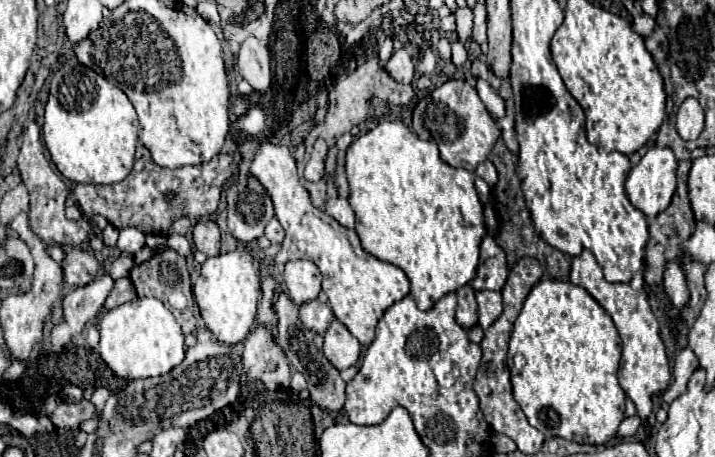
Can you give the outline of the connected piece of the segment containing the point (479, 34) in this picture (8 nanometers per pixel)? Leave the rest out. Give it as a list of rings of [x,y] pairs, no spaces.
[[[476,5],[474,9],[474,35],[472,39],[482,45],[486,41],[486,7],[484,5]]]

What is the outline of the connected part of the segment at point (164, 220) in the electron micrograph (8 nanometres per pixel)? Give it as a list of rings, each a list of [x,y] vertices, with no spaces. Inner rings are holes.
[[[138,143],[134,167],[124,181],[112,185],[76,185],[74,197],[84,217],[102,215],[116,229],[136,227],[146,235],[152,233],[166,237],[172,233],[172,223],[180,217],[198,221],[214,215],[218,209],[222,185],[237,172],[238,166],[229,154],[219,154],[212,161],[196,167],[158,167],[150,151]],[[168,195],[174,195],[174,199],[166,199]]]

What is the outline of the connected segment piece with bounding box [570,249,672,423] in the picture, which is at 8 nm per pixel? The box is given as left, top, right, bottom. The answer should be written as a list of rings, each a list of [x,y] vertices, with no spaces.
[[[586,249],[578,257],[572,259],[570,281],[578,287],[584,287],[612,317],[612,321],[622,337],[622,361],[620,361],[618,381],[620,381],[620,387],[626,391],[626,395],[636,403],[638,415],[646,423],[646,419],[654,407],[654,397],[668,389],[668,383],[672,377],[666,349],[664,349],[664,343],[660,337],[660,325],[650,309],[646,293],[634,291],[628,283],[608,283],[602,275],[602,269],[596,263],[594,255]]]

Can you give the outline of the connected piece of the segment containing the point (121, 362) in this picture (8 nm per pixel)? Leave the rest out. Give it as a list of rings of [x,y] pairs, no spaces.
[[[138,297],[106,311],[100,321],[100,357],[104,363],[122,379],[158,377],[166,375],[170,369],[184,359],[184,335],[178,321],[158,299]]]

